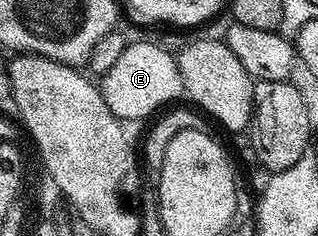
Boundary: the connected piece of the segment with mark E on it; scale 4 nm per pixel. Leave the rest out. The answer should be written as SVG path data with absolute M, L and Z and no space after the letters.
M133 40L129 43L126 51L122 51L122 56L115 61L114 67L102 74L98 88L104 97L106 107L110 107L113 115L121 121L135 123L140 121L139 117L151 118L159 105L164 105L184 93L177 58L155 40Z

